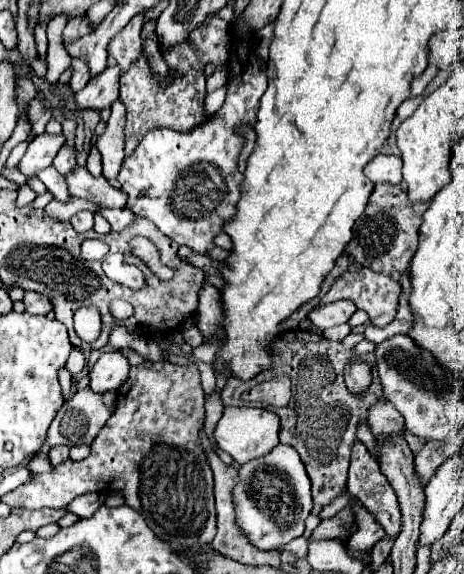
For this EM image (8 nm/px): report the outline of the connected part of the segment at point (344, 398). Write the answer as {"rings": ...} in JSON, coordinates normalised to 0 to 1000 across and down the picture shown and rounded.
{"rings":[[[634,573],[599,584],[591,598],[591,636],[582,646],[560,650],[547,664],[517,664],[496,660],[476,683],[476,695],[485,709],[524,707],[519,688],[552,674],[556,667],[599,653],[625,653],[629,660],[629,695],[621,709],[603,713],[608,747],[603,768],[634,779],[647,800],[659,810],[664,831],[672,838],[672,862],[677,876],[703,880],[711,876],[733,855],[746,848],[746,828],[754,810],[754,786],[772,768],[767,747],[780,733],[793,730],[793,713],[815,702],[832,699],[819,657],[806,653],[797,681],[780,692],[763,692],[741,667],[741,632],[772,618],[763,608],[746,608],[728,594],[711,594],[703,587]]]}

